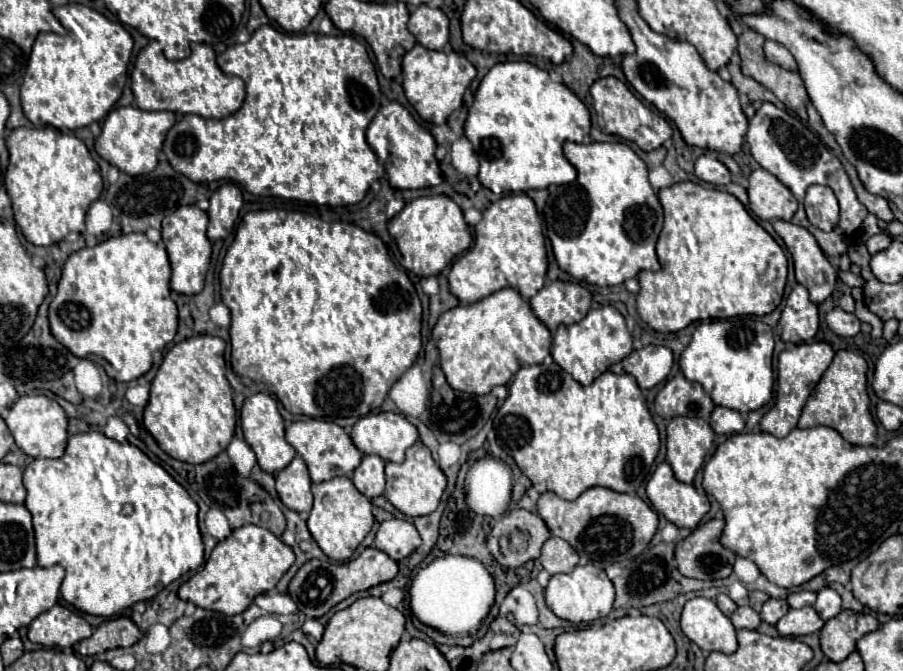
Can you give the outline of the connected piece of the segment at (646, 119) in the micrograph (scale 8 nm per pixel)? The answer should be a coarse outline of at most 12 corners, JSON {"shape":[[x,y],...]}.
{"shape":[[614,76],[590,86],[601,130],[644,152],[672,138],[670,124]]}

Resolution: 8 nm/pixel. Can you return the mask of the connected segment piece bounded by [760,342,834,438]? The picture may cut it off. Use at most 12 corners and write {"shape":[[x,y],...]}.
{"shape":[[826,342],[778,356],[776,404],[760,428],[784,438],[834,358]]}

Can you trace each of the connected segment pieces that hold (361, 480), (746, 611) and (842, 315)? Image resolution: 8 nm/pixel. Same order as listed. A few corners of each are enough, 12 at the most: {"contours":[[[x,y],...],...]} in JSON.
{"contours":[[[364,456],[352,482],[366,498],[384,494],[384,460]],[[750,606],[730,616],[736,630],[756,630],[762,622],[760,614]],[[842,308],[826,314],[830,330],[840,336],[856,336],[860,320]]]}

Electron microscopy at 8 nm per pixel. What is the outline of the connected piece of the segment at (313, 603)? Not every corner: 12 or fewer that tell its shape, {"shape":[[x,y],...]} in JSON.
{"shape":[[370,546],[346,564],[308,560],[288,586],[308,618],[392,580],[398,564]]}

